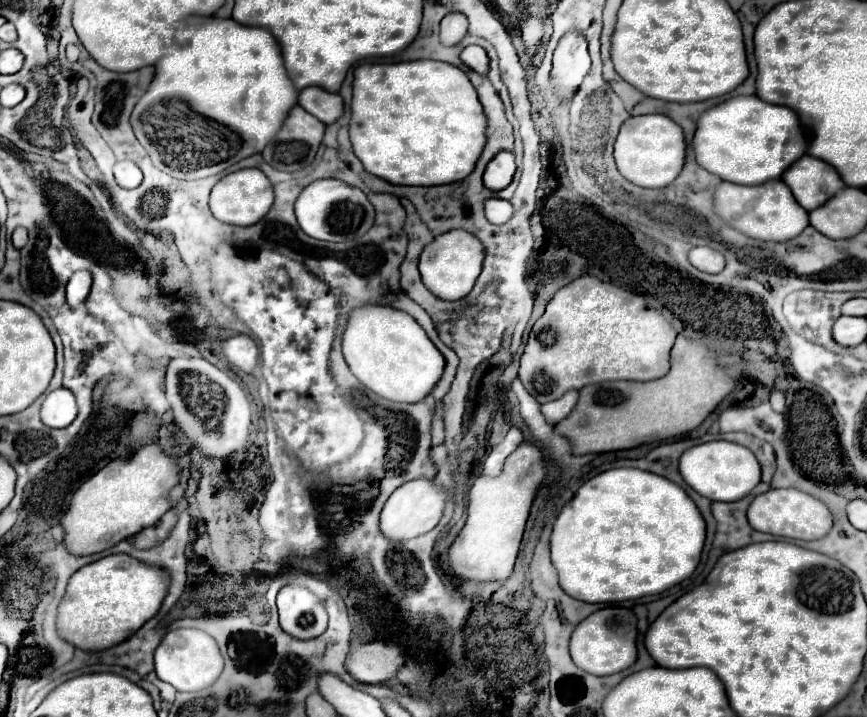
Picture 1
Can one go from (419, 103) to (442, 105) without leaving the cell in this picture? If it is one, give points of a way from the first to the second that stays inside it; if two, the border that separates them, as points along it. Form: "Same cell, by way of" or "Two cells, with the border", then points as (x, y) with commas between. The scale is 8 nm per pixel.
Same cell, by way of (428, 112)

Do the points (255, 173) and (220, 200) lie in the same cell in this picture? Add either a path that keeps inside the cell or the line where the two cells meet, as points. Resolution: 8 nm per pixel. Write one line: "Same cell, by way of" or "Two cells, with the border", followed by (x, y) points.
Same cell, by way of (234, 181)

